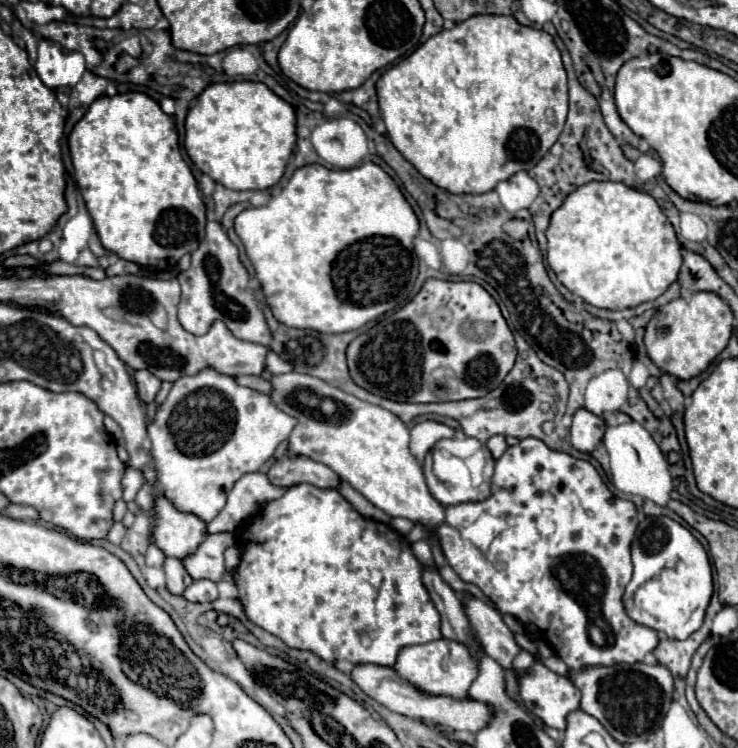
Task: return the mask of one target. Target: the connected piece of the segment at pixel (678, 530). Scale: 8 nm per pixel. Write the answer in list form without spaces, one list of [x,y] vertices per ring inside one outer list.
[[[648,516],[632,540],[632,564],[634,574],[622,596],[626,614],[672,640],[694,634],[702,626],[714,588],[708,554],[692,532],[668,516]]]

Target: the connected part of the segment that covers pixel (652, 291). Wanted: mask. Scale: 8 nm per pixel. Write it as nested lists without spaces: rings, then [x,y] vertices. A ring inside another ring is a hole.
[[[588,182],[570,192],[562,206],[552,212],[548,238],[548,266],[556,278],[584,302],[604,310],[634,308],[642,302],[656,300],[678,276],[682,256],[676,232],[656,200],[622,182]]]

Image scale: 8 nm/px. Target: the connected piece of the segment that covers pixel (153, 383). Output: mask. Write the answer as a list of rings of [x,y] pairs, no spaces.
[[[138,370],[138,372],[134,372],[134,380],[136,380],[136,386],[138,386],[138,396],[140,396],[140,400],[142,400],[144,404],[154,402],[154,398],[156,398],[162,382],[160,382],[154,374],[150,374],[148,370]]]

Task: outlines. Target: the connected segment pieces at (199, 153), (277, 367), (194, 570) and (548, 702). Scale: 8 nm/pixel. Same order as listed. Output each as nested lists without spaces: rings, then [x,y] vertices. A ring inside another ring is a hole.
[[[214,82],[204,88],[186,114],[184,148],[196,168],[208,174],[214,182],[230,190],[264,190],[274,186],[286,168],[296,142],[296,116],[294,108],[276,96],[262,82]]]
[[[268,352],[268,356],[266,356],[266,370],[270,374],[282,374],[282,372],[288,372],[290,366],[286,362],[278,360],[278,356],[272,356],[272,352]]]
[[[220,532],[210,534],[194,554],[188,554],[188,558],[182,558],[184,570],[192,576],[192,580],[232,580],[232,572],[226,572],[224,568],[224,548],[232,546],[236,542],[234,534]]]
[[[534,662],[526,672],[518,674],[516,680],[520,688],[520,698],[526,708],[550,728],[558,728],[562,732],[566,728],[566,714],[580,708],[580,692],[574,688],[574,684],[566,676],[548,670],[542,662]]]

